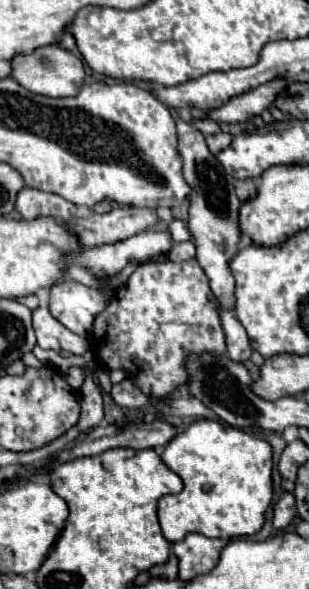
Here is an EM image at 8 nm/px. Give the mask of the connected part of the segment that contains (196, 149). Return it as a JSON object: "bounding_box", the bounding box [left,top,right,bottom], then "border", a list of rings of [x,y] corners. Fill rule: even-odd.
{"bounding_box":[176,121,242,311],"border":[[[178,121],[176,129],[178,129],[178,153],[182,157],[184,179],[192,187],[188,229],[196,245],[196,261],[208,275],[210,289],[218,305],[226,311],[234,311],[236,297],[234,297],[234,277],[230,271],[230,261],[238,253],[238,243],[242,235],[238,221],[238,211],[242,203],[234,193],[234,179],[228,177],[224,169],[218,165],[216,157],[210,153],[204,141],[204,135],[194,125],[184,121]]]}

